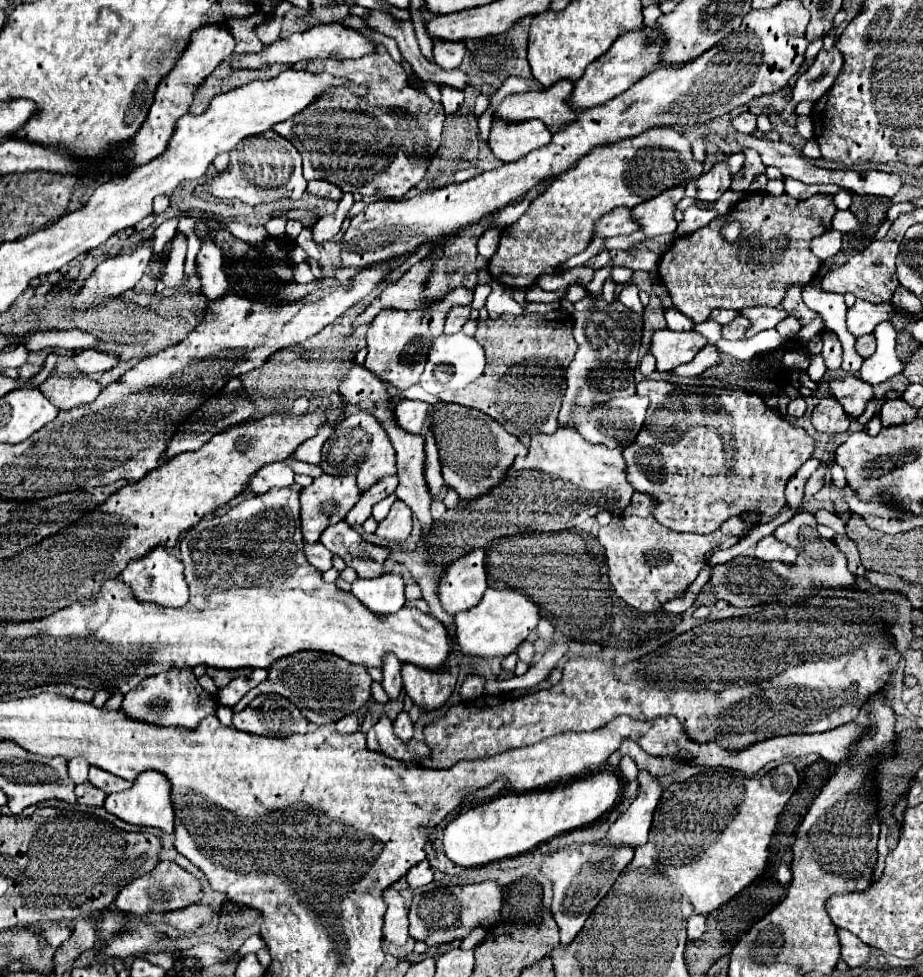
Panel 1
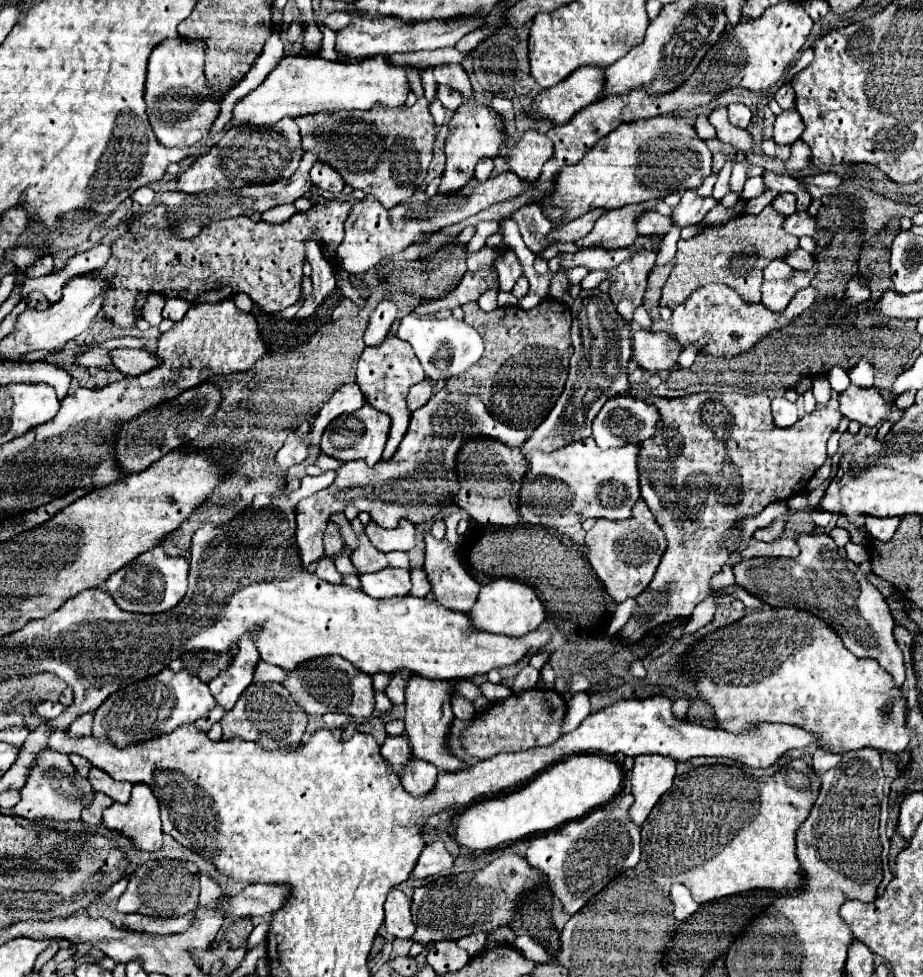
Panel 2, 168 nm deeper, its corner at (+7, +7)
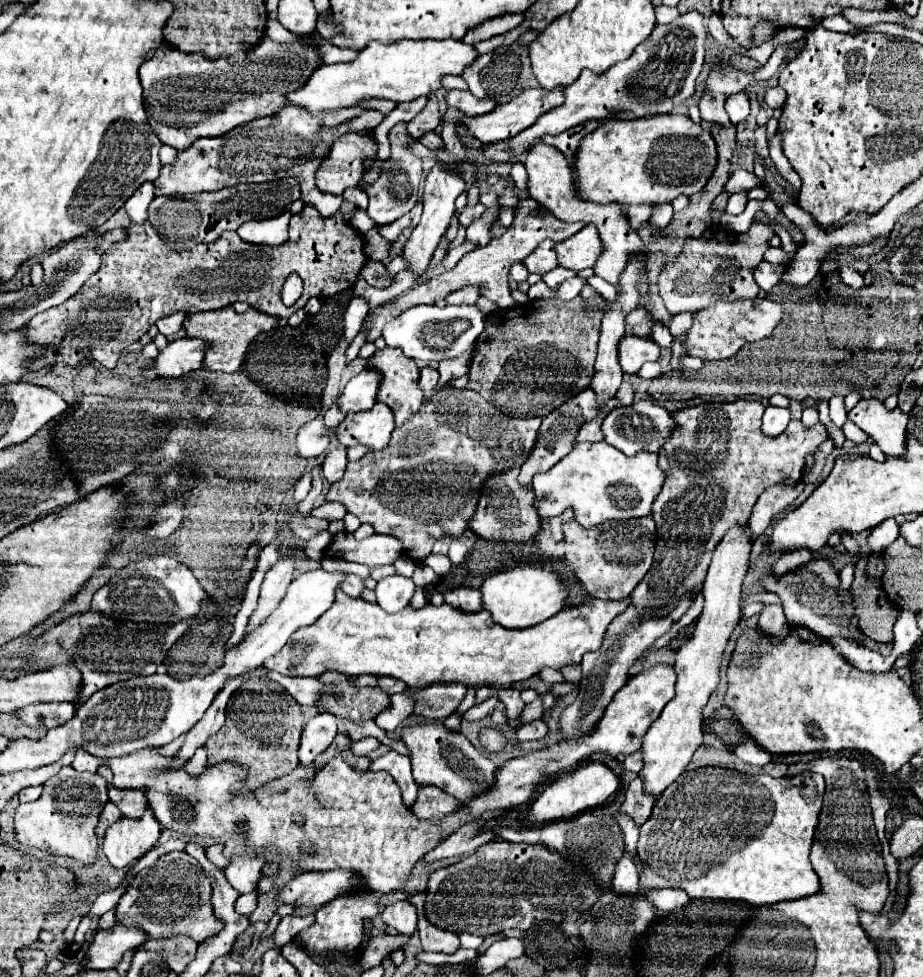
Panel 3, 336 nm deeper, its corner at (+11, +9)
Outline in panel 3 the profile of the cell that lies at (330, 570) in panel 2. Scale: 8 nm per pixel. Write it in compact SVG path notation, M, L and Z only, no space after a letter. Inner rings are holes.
M345 575L343 585L339 585L339 589L341 589L343 593L347 593L349 597L359 597L361 591L363 591L363 581L361 581L361 577L357 577L357 575Z

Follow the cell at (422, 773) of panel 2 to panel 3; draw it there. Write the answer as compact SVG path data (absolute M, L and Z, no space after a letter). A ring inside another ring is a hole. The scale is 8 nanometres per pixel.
M419 785L415 807L411 809L419 819L431 819L433 823L437 823L443 815L455 811L457 807L459 807L459 801L449 793L443 793L443 789L435 785L425 785L425 787Z

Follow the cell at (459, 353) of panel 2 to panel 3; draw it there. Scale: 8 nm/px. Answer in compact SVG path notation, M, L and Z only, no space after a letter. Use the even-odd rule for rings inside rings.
M417 305L385 325L383 339L389 347L399 347L411 359L425 367L437 367L445 359L461 357L483 331L485 315L475 305Z

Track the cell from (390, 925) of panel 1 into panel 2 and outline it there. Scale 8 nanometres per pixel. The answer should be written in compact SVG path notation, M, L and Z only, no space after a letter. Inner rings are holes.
M391 889L385 901L385 929L397 939L411 939L415 923L411 919L411 899L399 889Z

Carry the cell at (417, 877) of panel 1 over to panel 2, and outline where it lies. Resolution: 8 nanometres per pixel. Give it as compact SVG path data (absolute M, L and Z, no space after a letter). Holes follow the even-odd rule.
M441 841L431 843L423 849L423 853L419 857L419 863L415 865L413 877L417 877L417 879L431 877L435 873L441 873L441 871L449 869L453 863L455 863L455 857L445 849L445 845Z

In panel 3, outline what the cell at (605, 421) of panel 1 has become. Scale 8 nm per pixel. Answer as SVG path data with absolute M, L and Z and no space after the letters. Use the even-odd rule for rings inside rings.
M649 399L637 401L637 411L627 409L627 413L625 411L623 413L617 413L617 411L609 413L601 425L603 441L613 445L615 449L623 451L625 455L635 455L639 451L659 451L661 445L669 439L673 429L675 429L675 421L671 419L669 411Z

